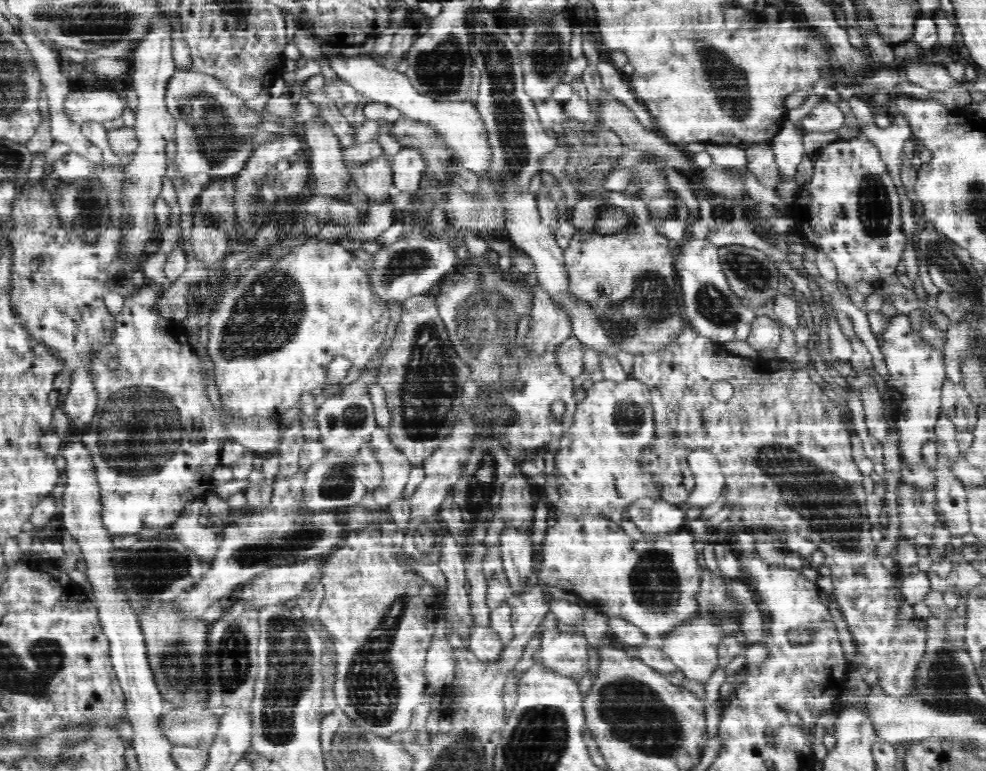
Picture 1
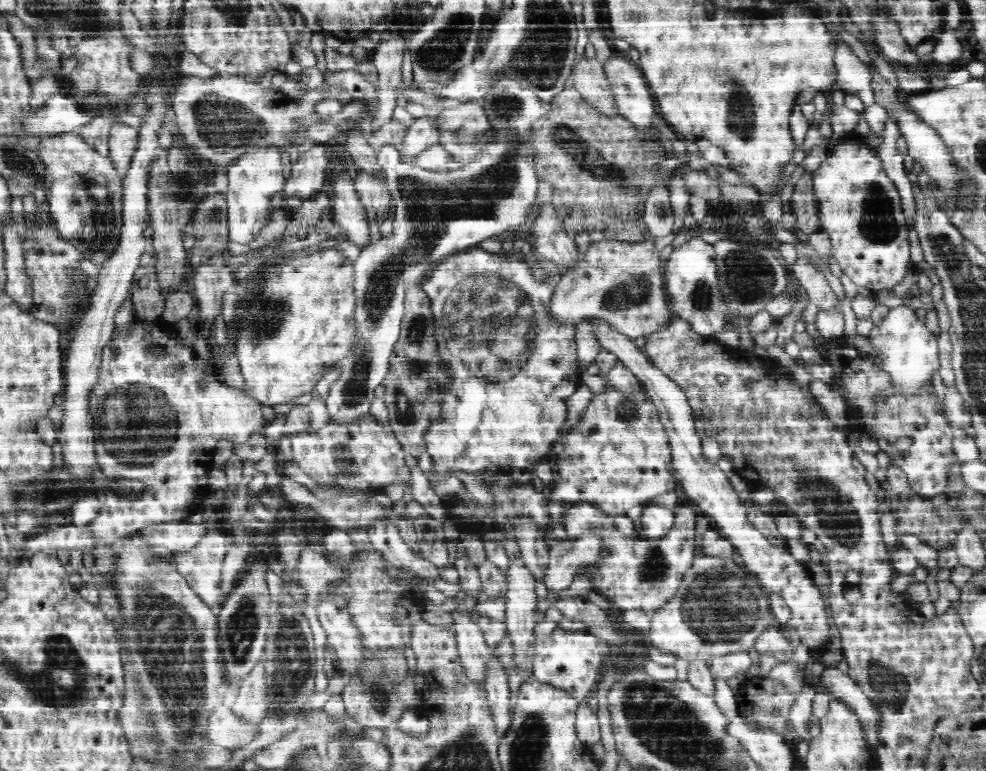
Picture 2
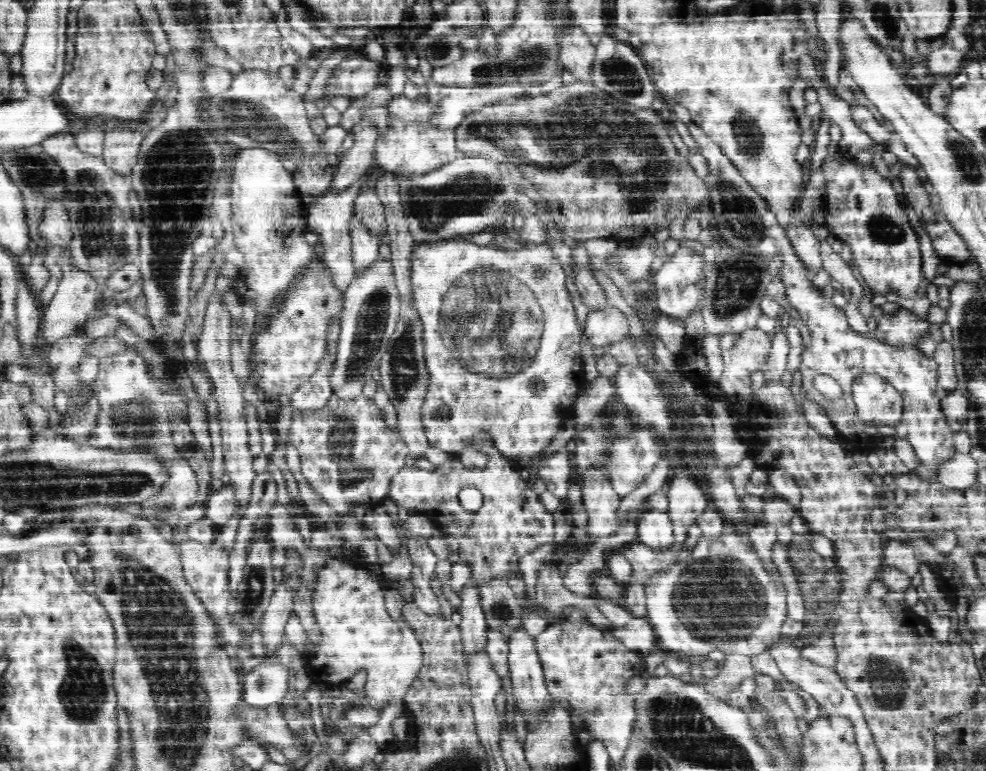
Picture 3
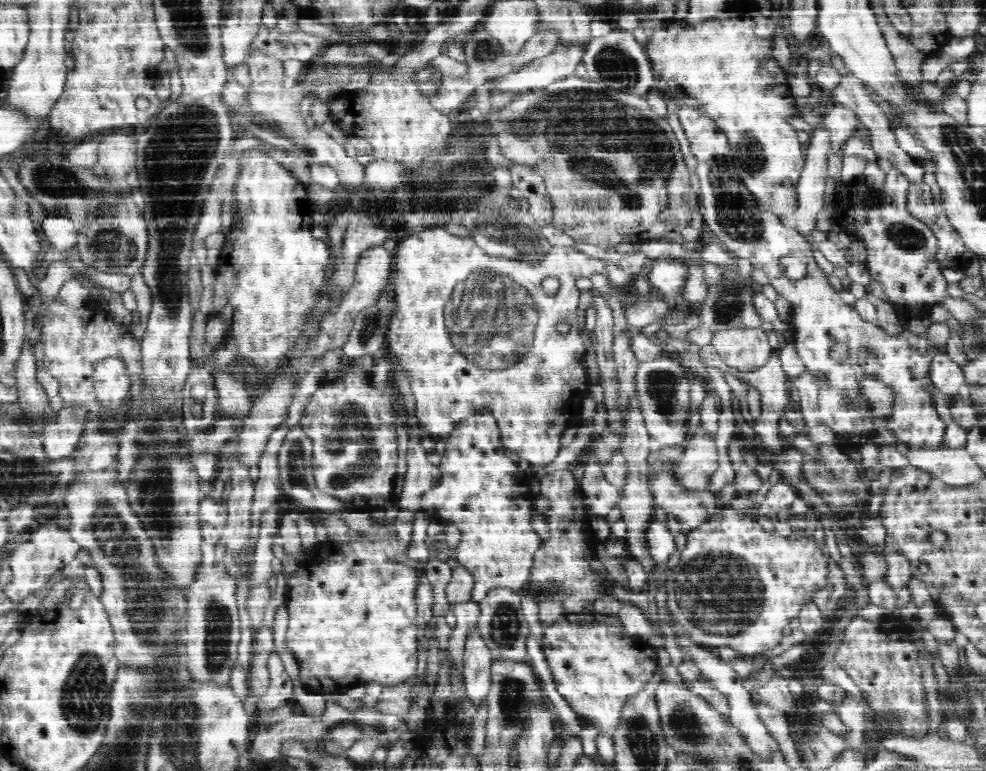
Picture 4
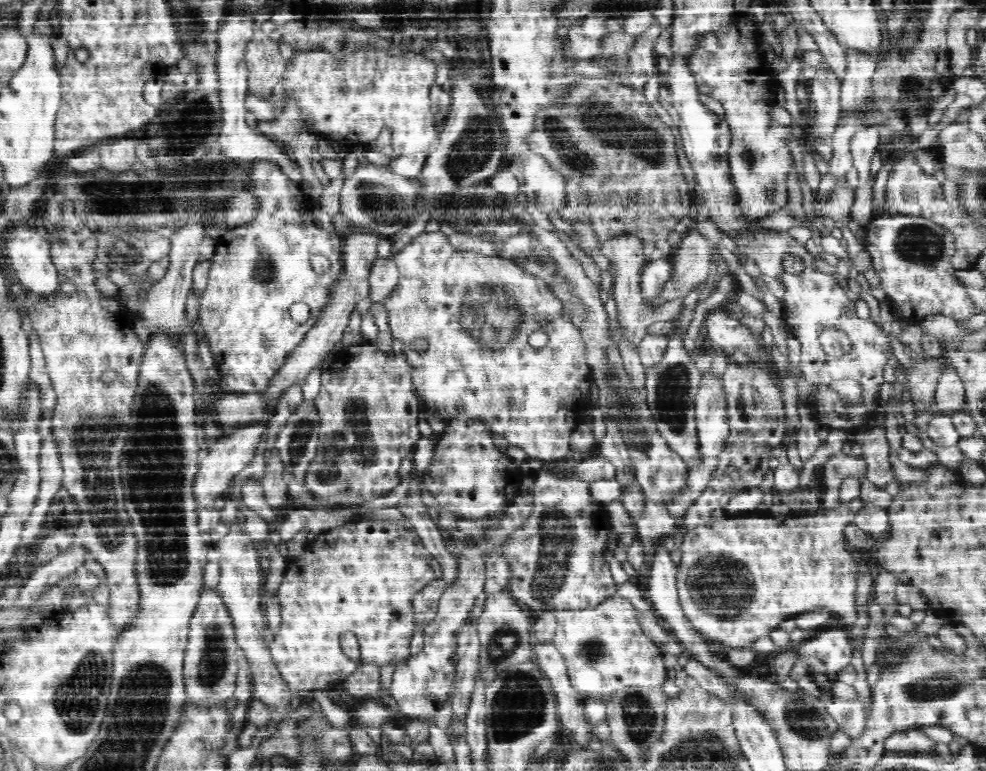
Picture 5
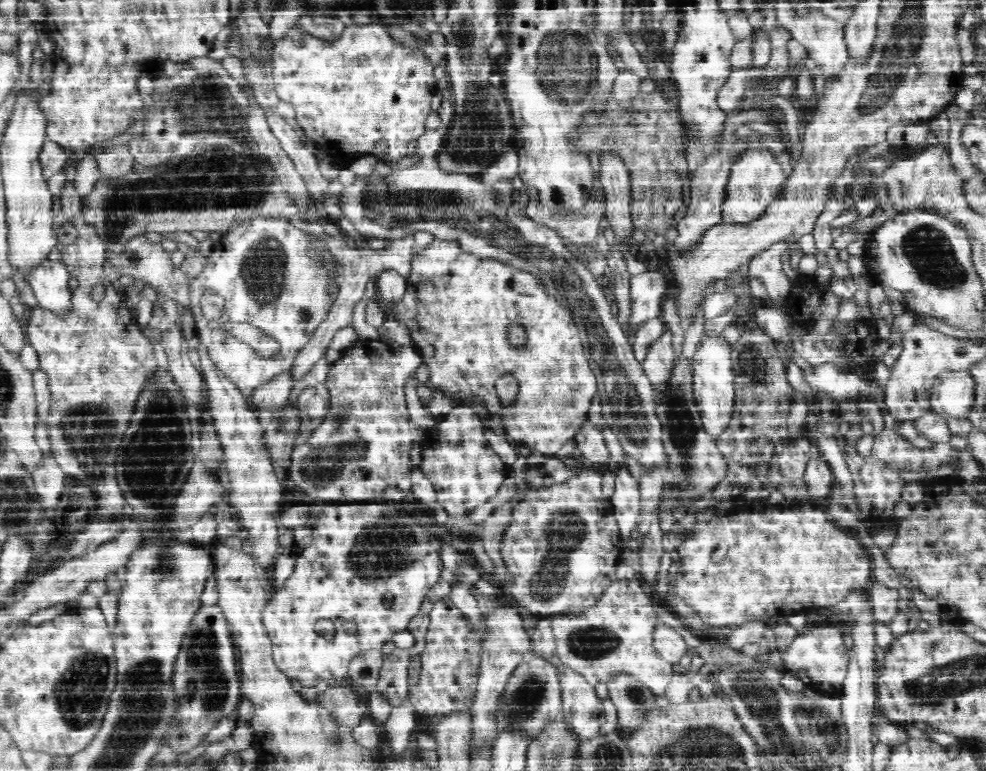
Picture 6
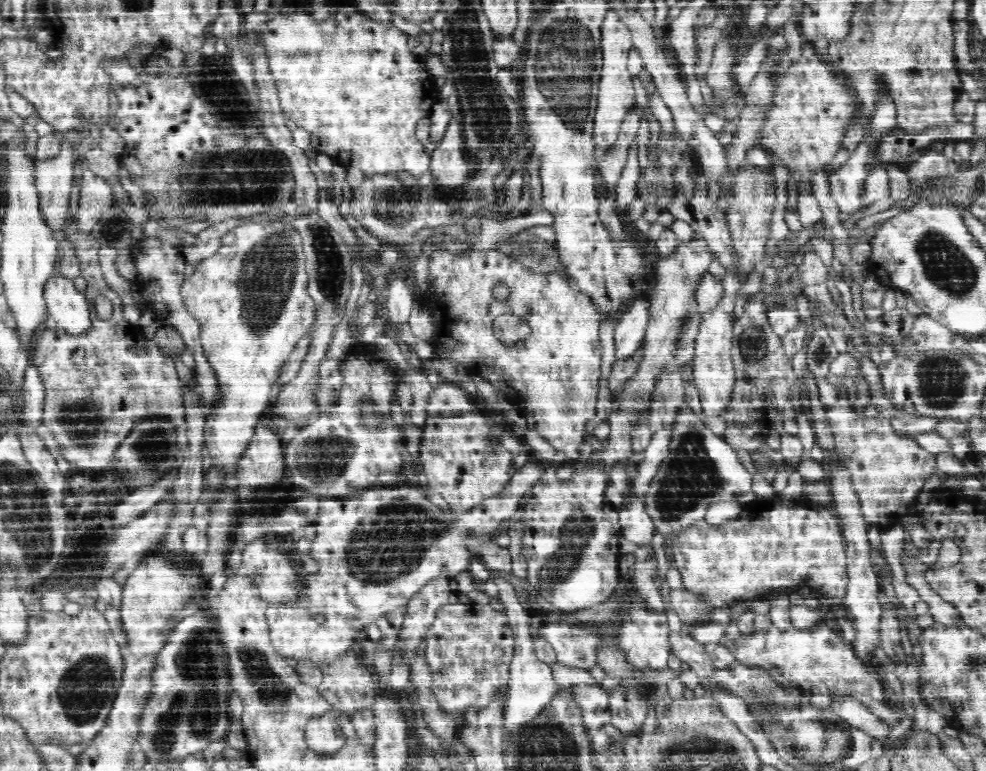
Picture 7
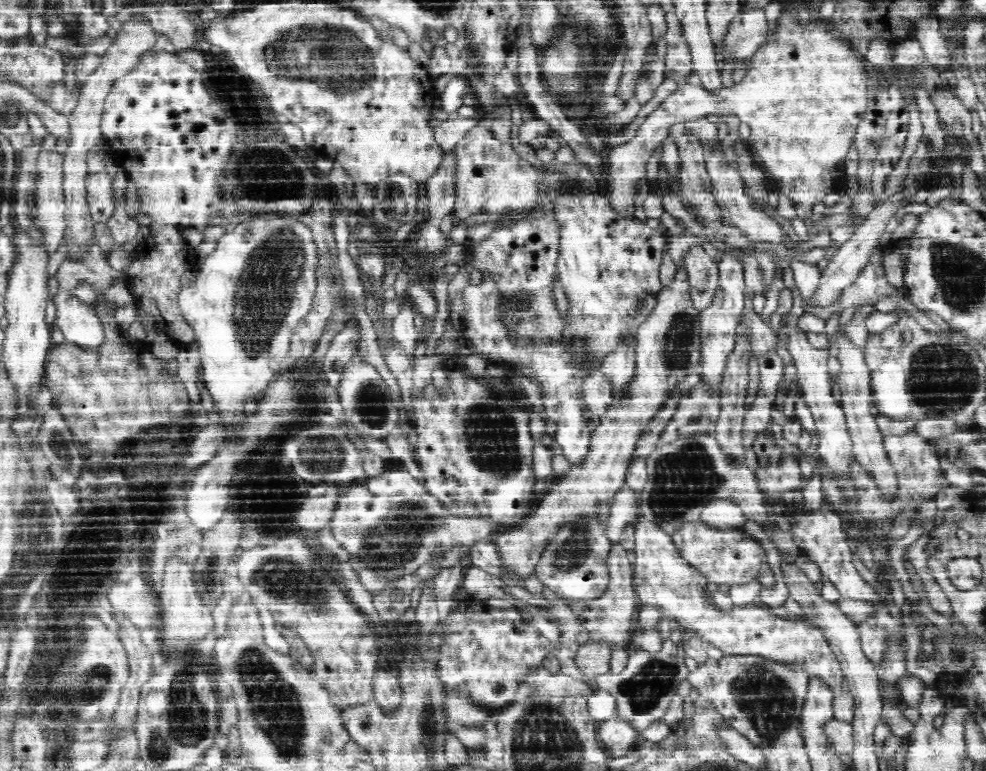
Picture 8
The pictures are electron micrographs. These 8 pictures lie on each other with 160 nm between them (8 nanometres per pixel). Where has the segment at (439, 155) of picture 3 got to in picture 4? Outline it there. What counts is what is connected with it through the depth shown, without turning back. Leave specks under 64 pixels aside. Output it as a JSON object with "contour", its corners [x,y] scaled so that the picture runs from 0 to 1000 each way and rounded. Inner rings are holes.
{"contour":[[[410,86],[392,87],[391,91],[383,93],[376,99],[375,108],[368,117],[351,118],[349,114],[345,115],[343,125],[337,125],[333,132],[335,139],[335,157],[347,171],[351,171],[353,176],[369,176],[371,182],[379,192],[379,201],[381,205],[391,205],[398,202],[410,210],[414,218],[424,218],[424,213],[428,210],[429,205],[436,202],[440,197],[442,189],[446,189],[450,184],[450,179],[454,176],[454,171],[458,169],[458,158],[456,158],[455,149],[446,143],[442,143],[437,134],[436,126],[430,125],[424,114],[423,91],[413,91]]]}

